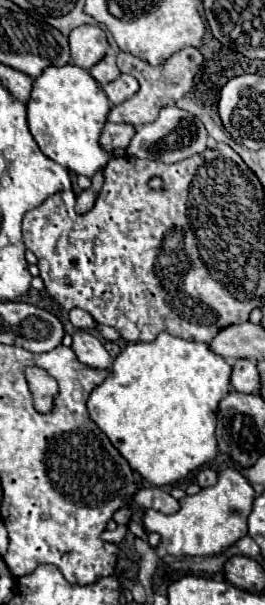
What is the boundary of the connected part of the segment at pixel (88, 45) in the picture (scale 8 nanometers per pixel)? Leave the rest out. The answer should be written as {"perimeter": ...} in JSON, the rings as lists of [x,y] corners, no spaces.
{"perimeter":[[[77,26],[69,34],[73,64],[81,68],[95,66],[107,54],[107,38],[99,26]]]}

